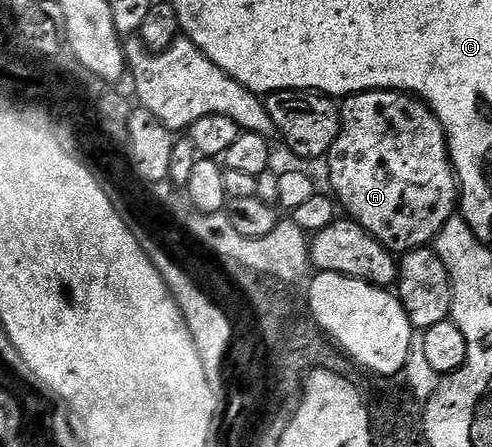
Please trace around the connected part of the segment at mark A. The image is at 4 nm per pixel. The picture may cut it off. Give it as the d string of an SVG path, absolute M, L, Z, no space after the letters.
M366 90L364 94L350 95L344 102L347 103L342 103L341 106L339 135L325 159L327 174L331 177L332 188L330 187L330 189L333 191L338 205L342 209L343 206L347 209L346 217L350 221L365 228L365 232L372 234L385 249L390 250L396 256L405 255L410 250L416 250L422 246L431 246L435 237L441 232L441 228L445 228L447 221L456 217L457 207L461 202L459 179L455 176L455 166L451 162L451 153L447 147L447 134L443 130L441 120L437 120L435 113L421 99L416 98L414 94L405 94L401 90Z

